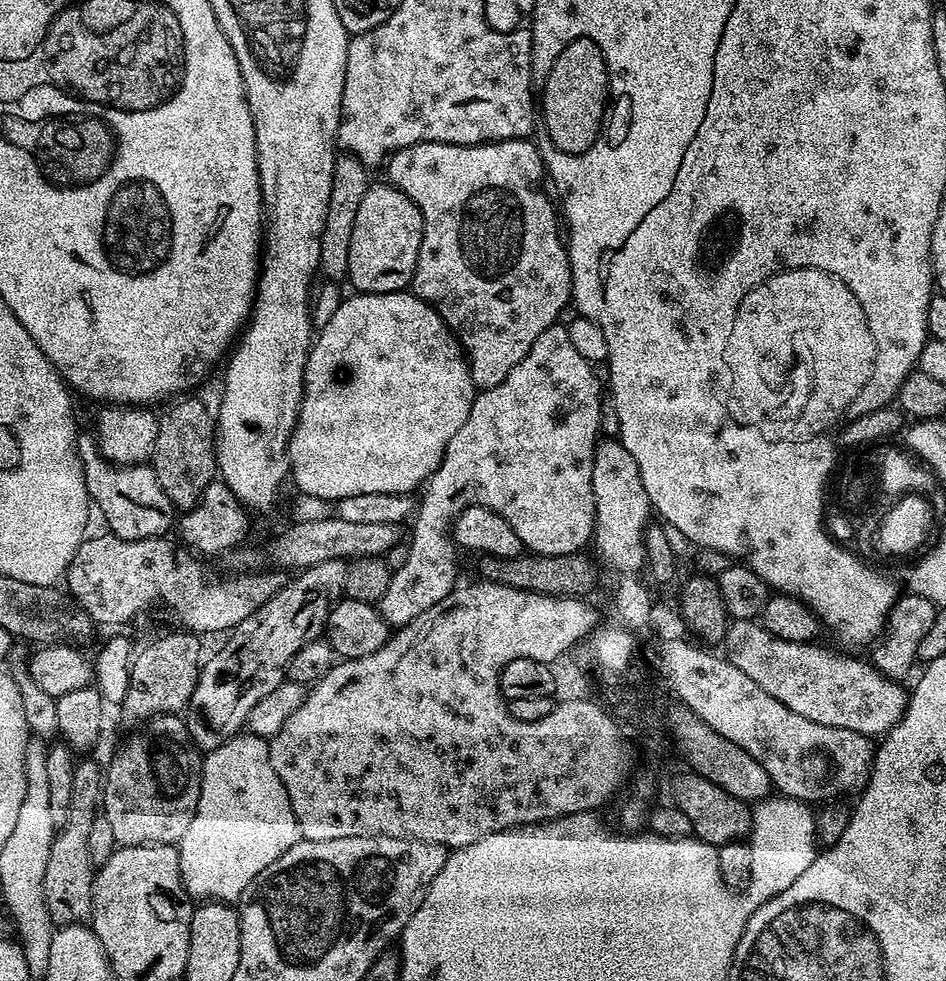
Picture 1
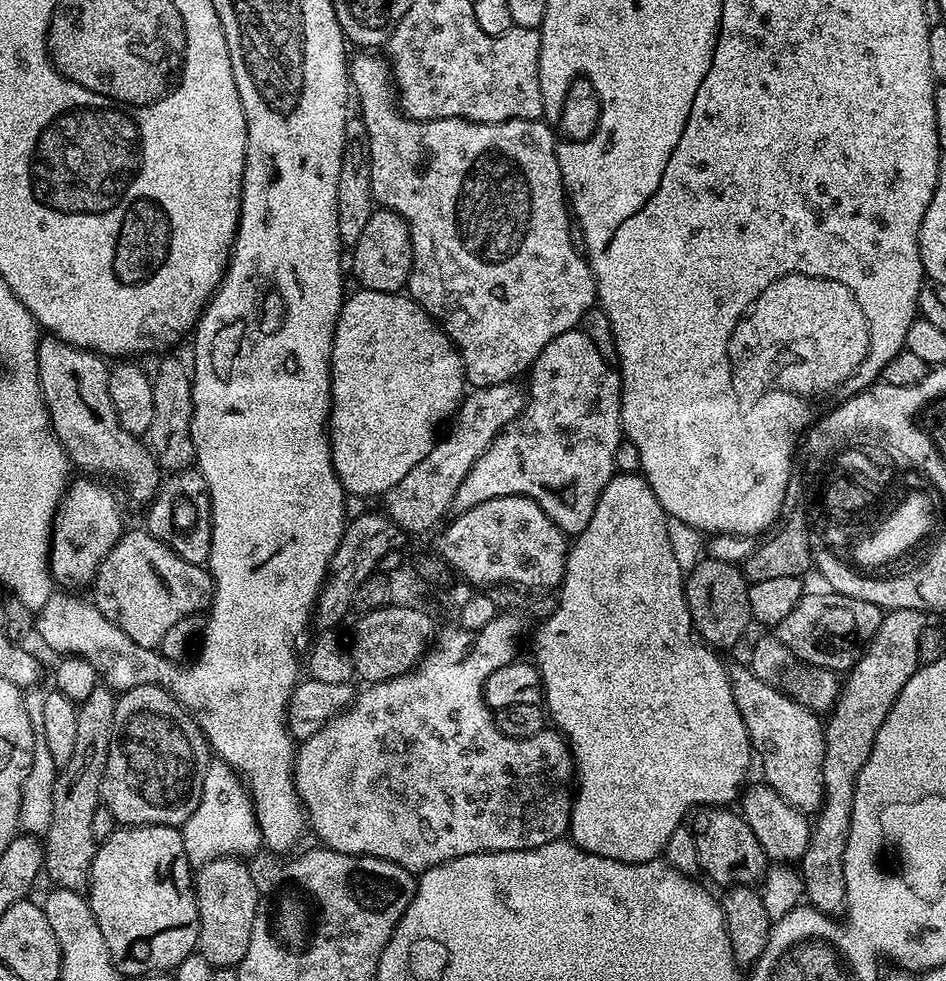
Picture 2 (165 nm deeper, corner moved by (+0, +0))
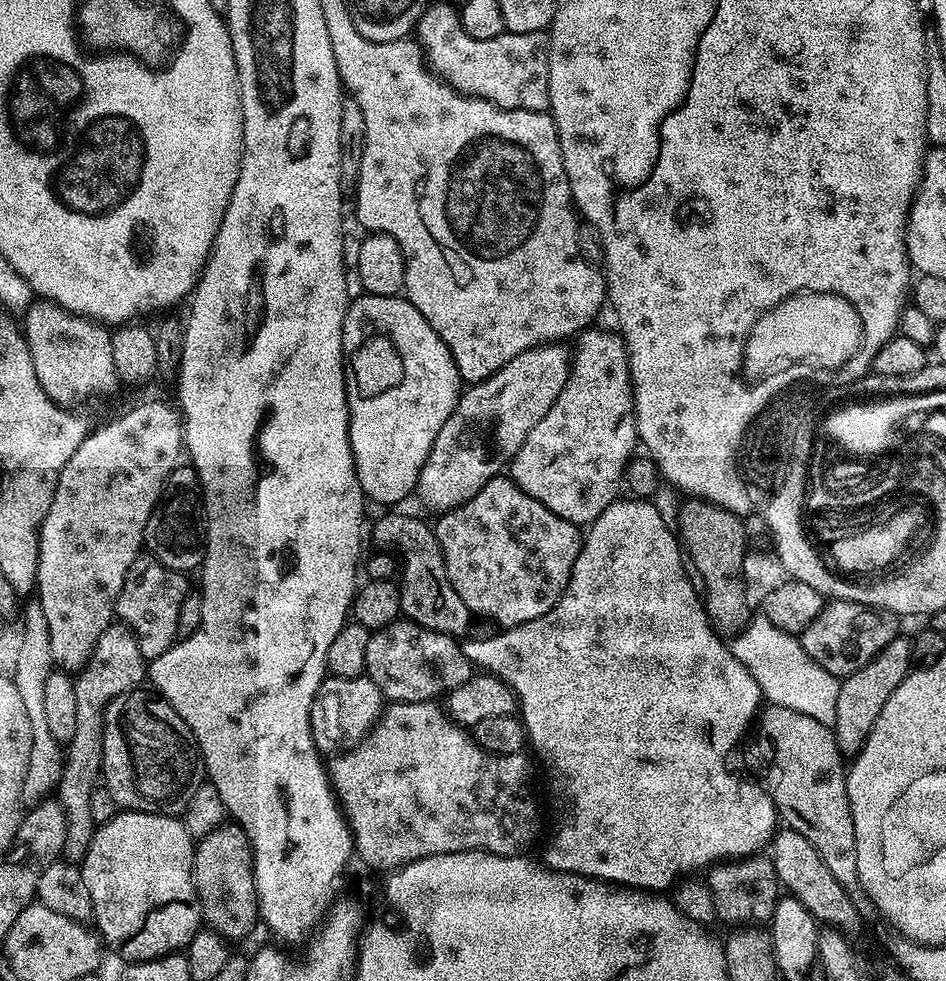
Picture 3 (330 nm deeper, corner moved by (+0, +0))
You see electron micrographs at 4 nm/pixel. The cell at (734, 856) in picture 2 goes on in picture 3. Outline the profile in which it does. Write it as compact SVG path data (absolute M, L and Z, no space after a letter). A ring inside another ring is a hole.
M757 854L739 862L722 862L713 867L707 876L706 883L714 898L716 919L721 925L764 926L771 921L776 901L782 895L782 885L771 855Z

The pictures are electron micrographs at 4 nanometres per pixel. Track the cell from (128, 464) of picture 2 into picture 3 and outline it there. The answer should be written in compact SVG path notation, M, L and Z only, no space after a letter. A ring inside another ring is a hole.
M36 298L27 312L23 313L22 331L28 343L30 358L34 358L34 372L38 374L38 382L42 382L42 390L46 390L48 397L56 404L72 406L75 405L76 396L100 396L118 384L112 332L103 323L79 316L52 300Z

